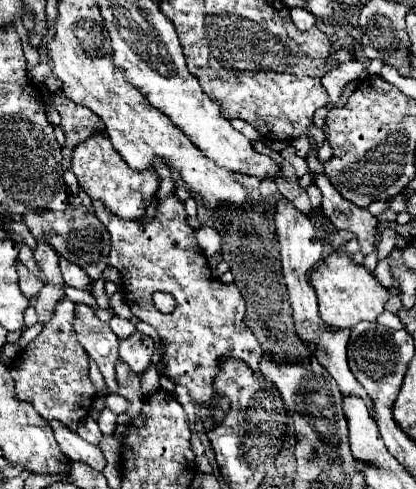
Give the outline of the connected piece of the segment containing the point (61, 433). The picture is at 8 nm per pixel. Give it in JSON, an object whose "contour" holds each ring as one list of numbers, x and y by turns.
{"contour":[[51,421,49,423,53,427,53,433,55,433,55,439,63,451,63,455,67,455,69,459,73,461,83,461,87,463,89,467,93,467,95,471,103,473,105,469,105,457,101,453,99,447,91,445,89,441,81,439,77,433,71,433,67,427,63,427,63,423,59,421]]}

